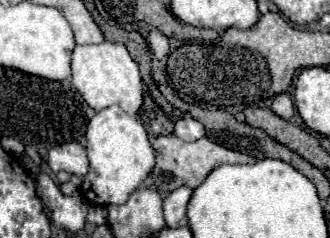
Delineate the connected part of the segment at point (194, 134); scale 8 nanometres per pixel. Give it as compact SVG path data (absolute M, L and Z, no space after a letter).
M184 115L174 123L174 135L182 141L198 141L200 137L204 137L204 127L200 121L192 119L190 115Z

